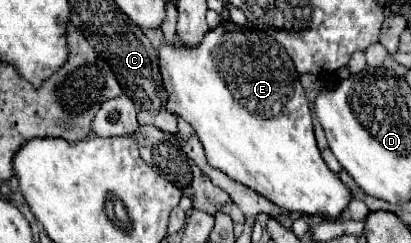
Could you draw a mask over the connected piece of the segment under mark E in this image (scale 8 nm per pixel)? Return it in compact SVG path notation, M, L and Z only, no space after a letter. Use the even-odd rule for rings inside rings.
M222 22L204 36L200 46L184 48L182 44L164 44L158 52L160 72L168 92L168 110L190 122L204 146L210 166L256 190L288 212L336 220L346 210L352 194L320 156L312 128L312 112L300 84L300 74L286 50L268 36L268 32Z

